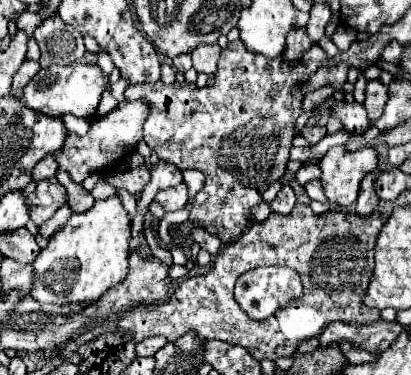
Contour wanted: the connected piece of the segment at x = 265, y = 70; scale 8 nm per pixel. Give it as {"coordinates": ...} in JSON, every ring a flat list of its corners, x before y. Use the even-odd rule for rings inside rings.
{"coordinates":[[236,40,220,52,214,82,204,88,190,82,164,84,162,80,126,88,124,96,128,100,144,98,150,106,143,125,143,139,150,150,180,170,194,168,206,176,206,184,192,204,190,220,198,220,222,242,236,240,248,228,246,214,262,202,260,190,280,180,286,172,296,118,302,114,304,100,298,84,304,84,320,65,326,65,328,58,318,45,296,62,284,56,264,58,262,54,252,54,242,40],[234,122,252,124,238,124,236,128]]}

